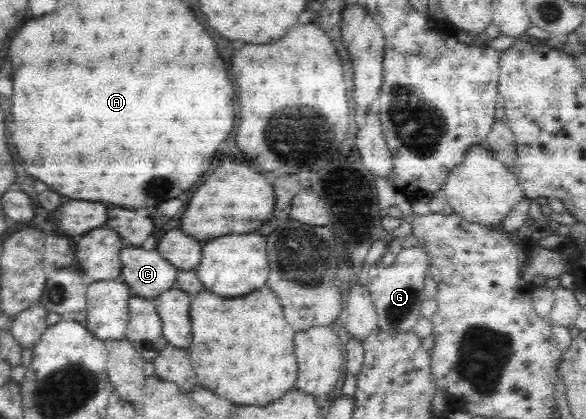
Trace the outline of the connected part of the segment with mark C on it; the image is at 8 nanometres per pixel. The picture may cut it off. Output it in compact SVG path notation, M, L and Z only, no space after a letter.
M123 248L120 262L120 279L127 283L131 294L144 298L155 298L174 288L180 272L155 250Z

